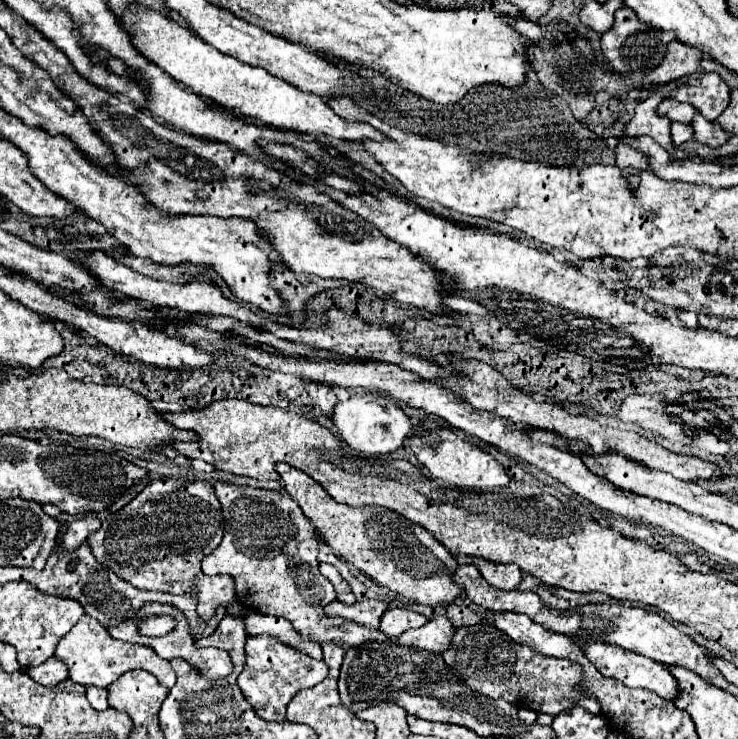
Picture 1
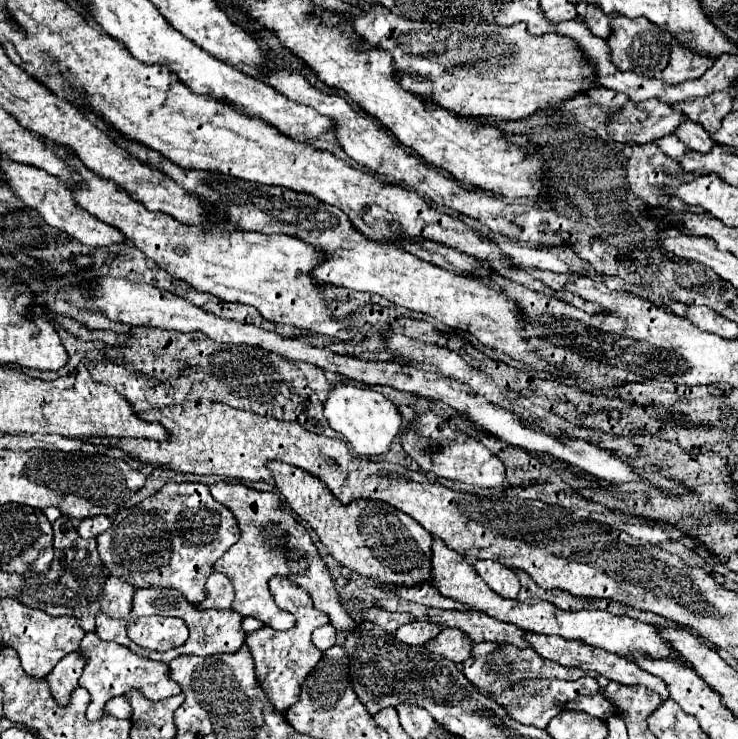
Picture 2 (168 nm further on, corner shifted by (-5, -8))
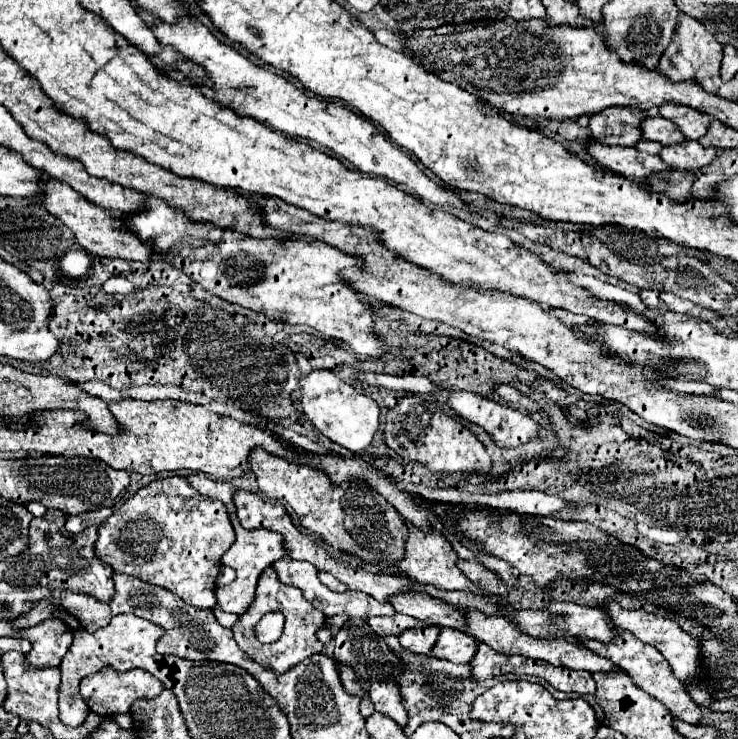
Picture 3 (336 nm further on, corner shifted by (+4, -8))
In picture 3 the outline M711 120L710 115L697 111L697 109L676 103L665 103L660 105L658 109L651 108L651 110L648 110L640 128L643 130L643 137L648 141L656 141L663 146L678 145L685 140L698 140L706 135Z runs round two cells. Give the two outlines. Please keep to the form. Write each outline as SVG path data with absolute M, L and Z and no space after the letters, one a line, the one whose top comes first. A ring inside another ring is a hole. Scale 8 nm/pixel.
M676 103L660 105L657 113L675 123L681 129L686 140L698 140L706 135L712 120L707 113Z
M651 108L645 114L645 119L640 125L643 137L648 141L656 141L660 145L678 145L686 140L685 136L675 123L662 117L656 108Z

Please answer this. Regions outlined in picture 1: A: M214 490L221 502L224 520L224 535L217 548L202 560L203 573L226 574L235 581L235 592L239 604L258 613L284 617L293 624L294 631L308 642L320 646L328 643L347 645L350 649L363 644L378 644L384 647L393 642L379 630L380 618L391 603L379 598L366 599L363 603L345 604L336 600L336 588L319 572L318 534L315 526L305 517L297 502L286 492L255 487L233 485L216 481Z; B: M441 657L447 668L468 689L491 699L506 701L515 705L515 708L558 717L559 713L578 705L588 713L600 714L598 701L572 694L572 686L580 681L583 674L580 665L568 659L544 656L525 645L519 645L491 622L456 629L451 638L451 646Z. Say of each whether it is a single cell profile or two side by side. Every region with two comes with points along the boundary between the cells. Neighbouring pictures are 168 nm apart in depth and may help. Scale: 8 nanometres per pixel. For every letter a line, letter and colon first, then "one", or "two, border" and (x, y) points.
A: two, border (336, 600), (332, 600), (323, 609), (328, 616), (352, 620), (364, 627), (378, 630)
B: one

